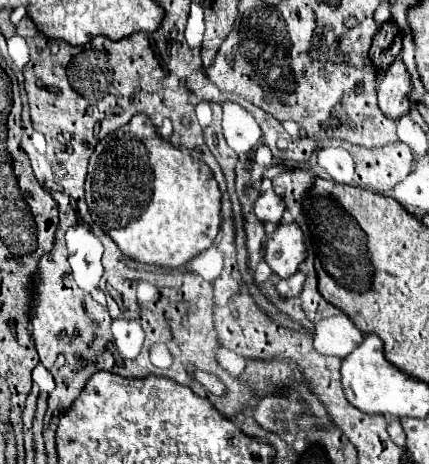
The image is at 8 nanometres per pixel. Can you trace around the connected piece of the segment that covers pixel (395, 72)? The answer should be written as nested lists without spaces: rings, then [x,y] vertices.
[[[396,57],[394,63],[380,75],[378,105],[388,117],[400,119],[410,111],[410,93],[412,83],[408,69],[404,67],[404,61]]]

